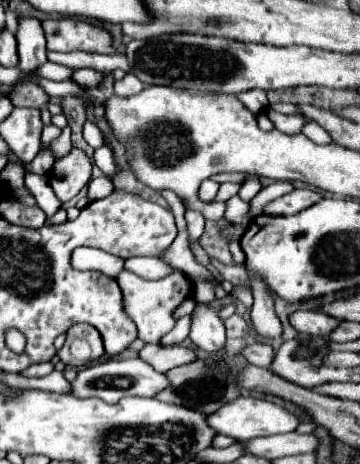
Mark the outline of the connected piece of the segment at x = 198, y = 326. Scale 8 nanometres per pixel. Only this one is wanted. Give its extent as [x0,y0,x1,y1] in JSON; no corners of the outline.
[189,303,225,353]

